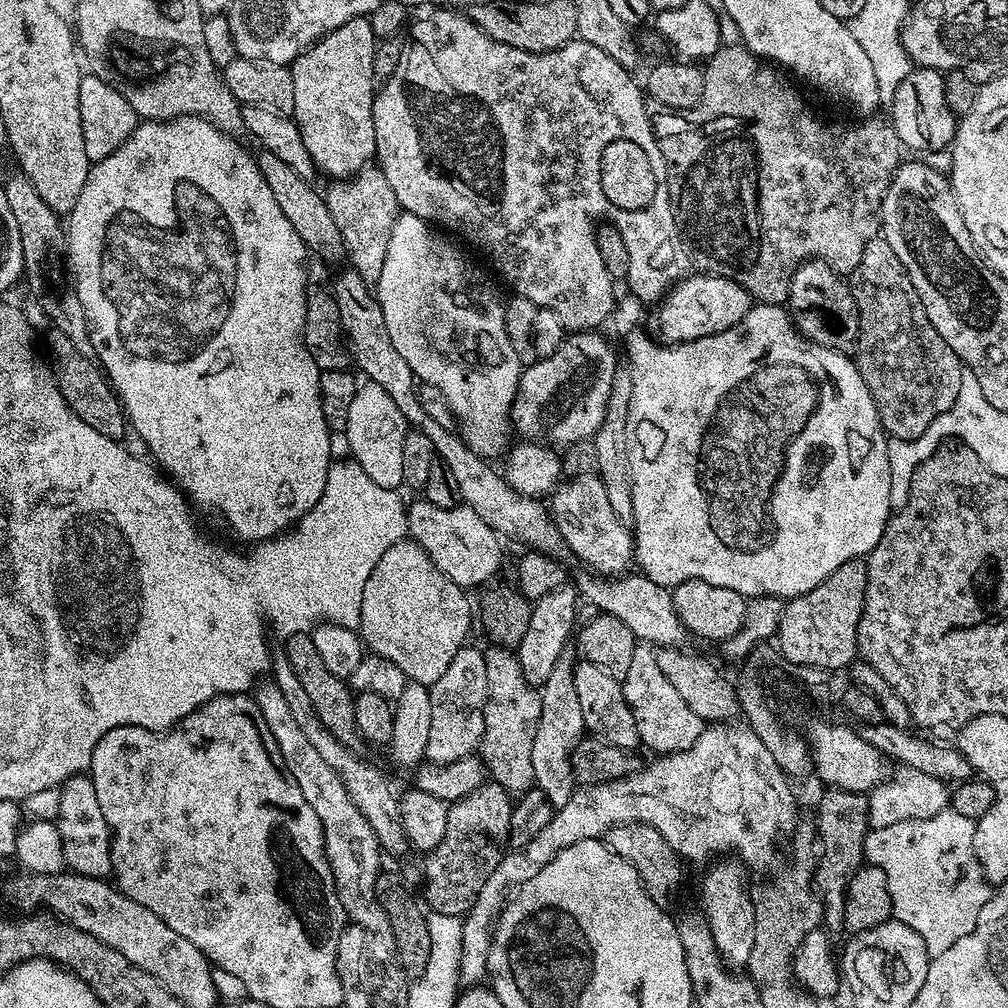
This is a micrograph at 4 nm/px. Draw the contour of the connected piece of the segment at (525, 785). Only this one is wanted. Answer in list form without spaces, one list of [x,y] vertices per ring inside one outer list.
[[[495,646],[489,647],[489,649],[484,652],[489,690],[484,703],[484,733],[480,739],[478,755],[484,762],[491,783],[502,786],[509,794],[523,794],[534,784],[535,772],[531,757],[534,745],[532,735],[538,730],[540,694],[522,674],[519,655],[513,649]]]

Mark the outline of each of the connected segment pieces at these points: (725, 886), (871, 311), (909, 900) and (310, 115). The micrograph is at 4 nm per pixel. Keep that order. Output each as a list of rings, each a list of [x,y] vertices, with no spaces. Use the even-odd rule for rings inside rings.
[[[733,860],[712,867],[702,882],[702,914],[711,928],[720,956],[729,967],[736,970],[747,965],[755,937],[755,903],[744,894],[744,875],[743,865]]]
[[[877,238],[868,243],[866,250],[862,250],[862,260],[850,273],[850,287],[860,319],[860,336],[856,339],[854,359],[866,382],[866,390],[870,390],[870,398],[874,398],[880,424],[889,437],[900,442],[914,442],[942,413],[952,409],[966,369],[958,354],[946,346],[946,338],[934,330],[934,322],[930,322],[918,298],[918,290],[914,290],[910,274],[902,262],[898,262],[898,254],[890,250],[890,242]]]
[[[950,806],[943,808],[938,814],[934,814],[925,820],[907,820],[906,822],[894,822],[894,826],[882,826],[881,828],[872,828],[868,835],[864,838],[864,860],[867,863],[878,866],[882,870],[882,874],[886,874],[886,882],[890,890],[890,902],[892,903],[891,919],[902,922],[906,926],[910,926],[910,930],[914,930],[922,938],[922,942],[926,946],[929,957],[942,954],[946,950],[950,950],[952,946],[962,938],[966,938],[966,934],[970,934],[974,930],[974,926],[978,922],[978,914],[982,910],[982,906],[986,906],[986,902],[993,896],[993,889],[990,887],[990,881],[984,874],[979,858],[975,854],[974,836],[976,821],[965,818],[964,815],[958,814]]]
[[[356,16],[333,32],[325,32],[290,65],[294,74],[292,116],[317,169],[321,173],[329,172],[336,176],[332,178],[355,176],[363,168],[369,167],[376,155],[371,71],[377,43],[368,19]]]

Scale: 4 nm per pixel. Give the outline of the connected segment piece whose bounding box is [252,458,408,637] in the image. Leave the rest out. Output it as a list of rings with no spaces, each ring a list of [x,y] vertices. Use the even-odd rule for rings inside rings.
[[[351,458],[339,460],[337,459],[329,464],[328,473],[326,474],[326,486],[322,490],[322,498],[318,498],[315,506],[301,520],[297,520],[295,525],[289,528],[287,532],[282,532],[278,536],[273,536],[271,540],[265,540],[255,545],[256,553],[252,556],[252,564],[256,567],[256,584],[254,580],[254,588],[258,593],[258,603],[266,613],[271,627],[273,624],[278,631],[284,632],[285,637],[311,633],[312,629],[321,622],[340,624],[343,628],[353,630],[359,629],[360,615],[362,614],[362,590],[366,590],[366,578],[370,578],[370,570],[374,570],[378,558],[382,558],[382,554],[386,554],[386,550],[390,550],[390,546],[394,546],[398,541],[405,539],[408,531],[406,500],[399,496],[401,493],[395,488],[378,486],[378,482],[374,482],[374,478],[370,478],[370,474],[366,474],[366,470],[362,470],[362,466],[357,464],[355,460]]]

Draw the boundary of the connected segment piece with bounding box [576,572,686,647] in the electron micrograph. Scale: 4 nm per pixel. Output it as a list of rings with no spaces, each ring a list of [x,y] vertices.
[[[636,572],[614,579],[585,573],[580,575],[576,582],[579,595],[596,606],[597,611],[627,624],[639,641],[665,647],[678,646],[684,642],[682,640],[686,637],[686,629],[674,610],[671,591],[665,585]]]

